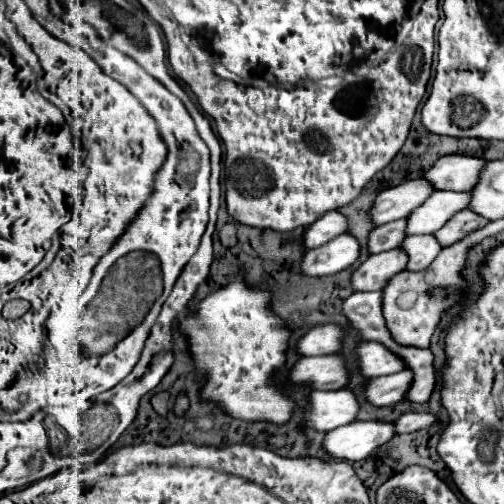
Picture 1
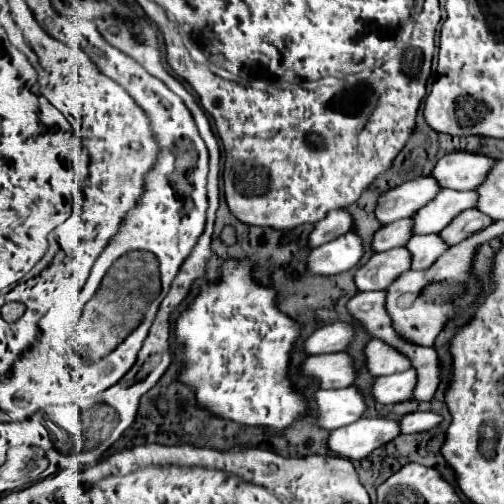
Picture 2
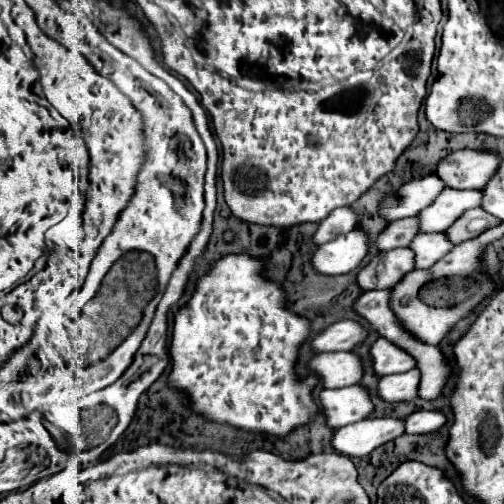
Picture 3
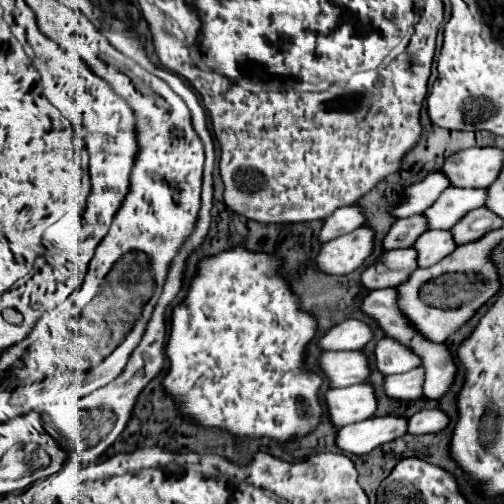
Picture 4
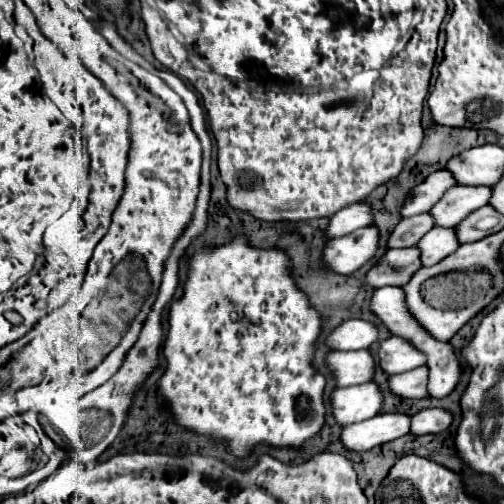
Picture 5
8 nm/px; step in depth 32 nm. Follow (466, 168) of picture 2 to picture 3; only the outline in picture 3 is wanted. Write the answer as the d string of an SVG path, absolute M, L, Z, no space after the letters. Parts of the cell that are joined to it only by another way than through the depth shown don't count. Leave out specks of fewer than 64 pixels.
M458 150L458 152L448 154L440 162L436 174L444 176L444 182L450 188L462 188L462 190L464 188L484 188L492 180L492 176L496 174L500 162L502 162L502 158L494 150Z

